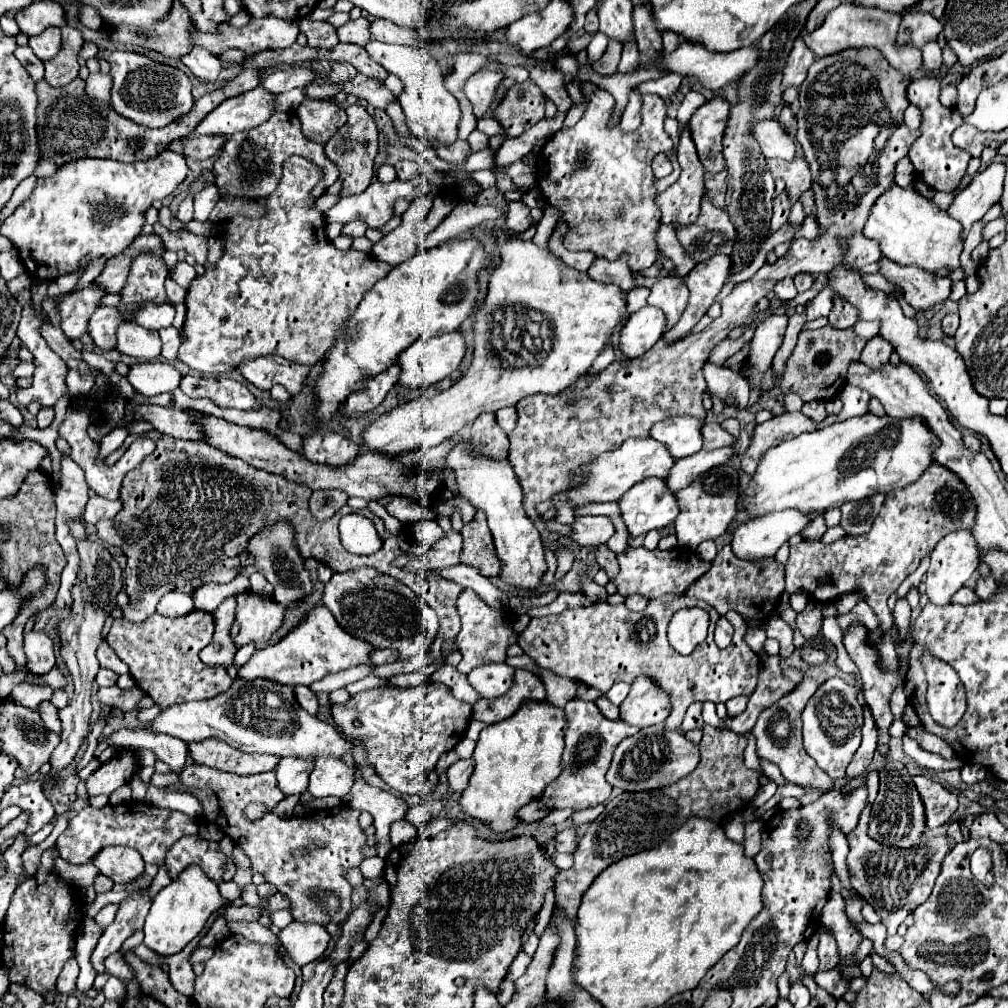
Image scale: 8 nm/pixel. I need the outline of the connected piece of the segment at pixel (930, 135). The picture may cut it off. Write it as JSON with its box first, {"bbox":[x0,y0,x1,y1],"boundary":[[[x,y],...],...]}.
{"bbox":[909,76,971,192],"boundary":[[[921,76],[909,84],[909,102],[919,106],[921,114],[923,114],[921,136],[917,138],[917,144],[913,144],[913,148],[909,150],[909,158],[915,166],[919,180],[923,180],[925,184],[929,184],[931,188],[935,188],[939,192],[953,192],[961,184],[961,178],[967,172],[967,164],[969,164],[971,156],[967,152],[963,152],[961,148],[953,146],[953,142],[951,142],[951,134],[961,124],[965,124],[965,118],[961,116],[961,112],[957,108],[941,106],[939,90],[941,90],[941,80],[937,76]]]}

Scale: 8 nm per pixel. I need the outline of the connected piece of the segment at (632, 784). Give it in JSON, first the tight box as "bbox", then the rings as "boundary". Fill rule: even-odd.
{"bbox":[607,724,699,792],"boundary":[[[661,724],[659,728],[655,728],[655,726],[645,728],[637,736],[629,736],[627,740],[623,740],[617,746],[613,764],[607,772],[607,780],[611,782],[611,786],[615,786],[623,792],[655,790],[655,788],[675,784],[677,780],[689,776],[697,768],[697,764],[699,764],[699,746],[693,744],[691,740],[687,740],[681,732],[669,730]]]}

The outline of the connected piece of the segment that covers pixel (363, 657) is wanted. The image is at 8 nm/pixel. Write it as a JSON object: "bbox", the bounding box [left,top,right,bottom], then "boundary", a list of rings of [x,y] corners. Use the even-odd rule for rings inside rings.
{"bbox":[237,606,375,686],"boundary":[[[317,606],[279,644],[269,646],[261,652],[255,652],[251,656],[251,660],[239,668],[237,678],[247,680],[247,682],[251,682],[255,678],[263,678],[263,680],[271,680],[271,682],[287,684],[287,686],[295,686],[295,684],[309,686],[327,674],[335,674],[335,672],[347,670],[351,666],[359,666],[359,664],[375,666],[371,662],[373,650],[375,650],[375,646],[371,646],[369,642],[359,640],[359,638],[351,636],[349,632],[343,632],[343,628],[337,624],[333,614],[325,606]]]}

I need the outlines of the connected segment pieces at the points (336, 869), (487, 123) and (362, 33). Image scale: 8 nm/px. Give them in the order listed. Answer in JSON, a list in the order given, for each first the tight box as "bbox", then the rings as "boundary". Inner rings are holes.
[{"bbox":[169,764,365,924],"boundary":[[[189,764],[179,774],[179,782],[171,784],[169,788],[197,796],[203,806],[203,818],[209,824],[219,826],[235,846],[241,846],[251,862],[251,872],[263,874],[267,882],[271,882],[283,896],[291,900],[295,920],[317,924],[335,920],[339,924],[351,910],[351,886],[343,874],[349,868],[359,866],[363,860],[361,846],[365,844],[365,834],[357,822],[361,812],[351,806],[339,806],[323,810],[321,818],[315,818],[315,822],[307,822],[307,818],[279,818],[273,812],[275,796],[269,794],[269,784],[277,784],[273,770],[253,776],[239,776]],[[251,802],[263,802],[269,808],[269,814],[257,822],[243,818],[243,810]],[[319,892],[335,894],[339,898],[339,910],[323,910]]]},{"bbox":[477,118,503,136],"boundary":[[[481,118],[477,124],[477,130],[485,132],[487,136],[501,136],[503,134],[503,128],[495,118]]]},{"bbox":[337,16,371,44],"boundary":[[[361,16],[359,20],[349,20],[341,28],[337,28],[337,38],[339,38],[339,42],[349,42],[349,44],[371,42],[371,36],[369,36],[369,18]]]}]

